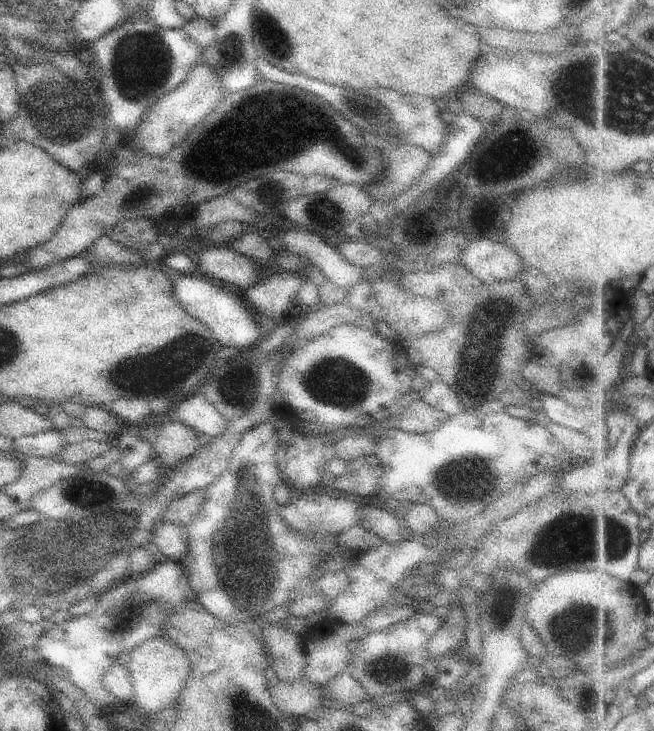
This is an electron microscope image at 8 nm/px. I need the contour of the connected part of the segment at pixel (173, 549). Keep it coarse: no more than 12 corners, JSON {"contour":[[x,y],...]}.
{"contour":[[162,522],[152,539],[168,560],[190,553],[186,523]]}

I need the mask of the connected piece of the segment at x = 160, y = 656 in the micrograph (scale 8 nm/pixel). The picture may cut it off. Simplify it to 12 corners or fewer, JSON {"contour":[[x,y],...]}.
{"contour":[[164,632],[124,660],[133,702],[172,709],[190,676],[184,650]]}

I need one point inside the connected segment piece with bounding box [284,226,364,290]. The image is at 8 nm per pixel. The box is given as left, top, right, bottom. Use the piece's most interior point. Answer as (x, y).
(340, 272)

